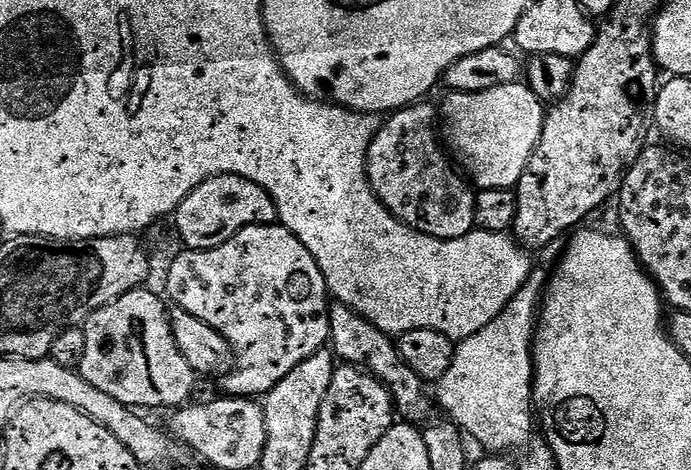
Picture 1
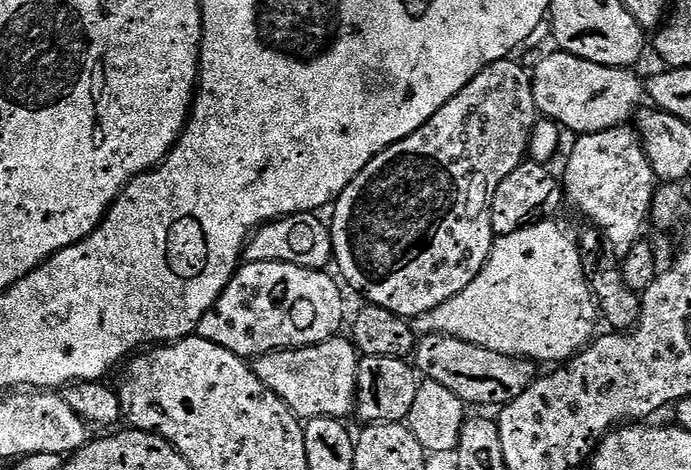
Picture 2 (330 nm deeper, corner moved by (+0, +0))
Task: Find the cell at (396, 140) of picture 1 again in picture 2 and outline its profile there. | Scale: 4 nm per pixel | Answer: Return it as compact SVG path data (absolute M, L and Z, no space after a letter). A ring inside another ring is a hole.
M516 58L499 60L483 68L466 87L458 90L458 94L454 94L454 98L450 98L450 102L446 102L446 106L442 106L442 110L438 110L438 114L434 114L434 118L430 118L421 128L414 130L414 134L402 138L397 144L390 145L385 152L378 153L360 171L358 178L354 178L350 186L346 186L346 190L331 209L331 212L333 211L332 220L330 219L332 254L335 267L340 267L340 272L344 275L343 283L345 285L348 283L354 291L361 292L368 304L377 304L405 318L425 316L435 308L450 302L450 298L462 294L462 290L466 290L466 286L470 286L470 282L478 278L478 274L490 258L494 239L490 210L494 202L494 194L498 186L502 186L502 178L514 174L514 170L518 170L518 166L525 163L528 156L528 144L532 141L532 132L536 128L537 119L538 113L529 69L527 67L524 69Z

